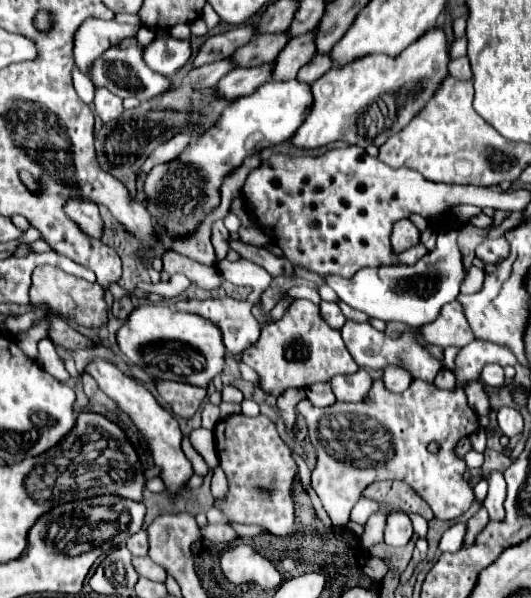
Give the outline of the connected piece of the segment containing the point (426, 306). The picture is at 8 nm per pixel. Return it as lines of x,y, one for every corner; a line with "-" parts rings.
448,227
438,233
438,243
432,253
426,253
414,265
396,265
396,267
366,267
360,269
352,279
342,277
324,277
326,285
332,287
338,297
370,317
382,321
400,321
410,327
422,327
432,323
446,303
452,303
460,293
460,283
466,275
462,265
462,255
456,245
460,227

